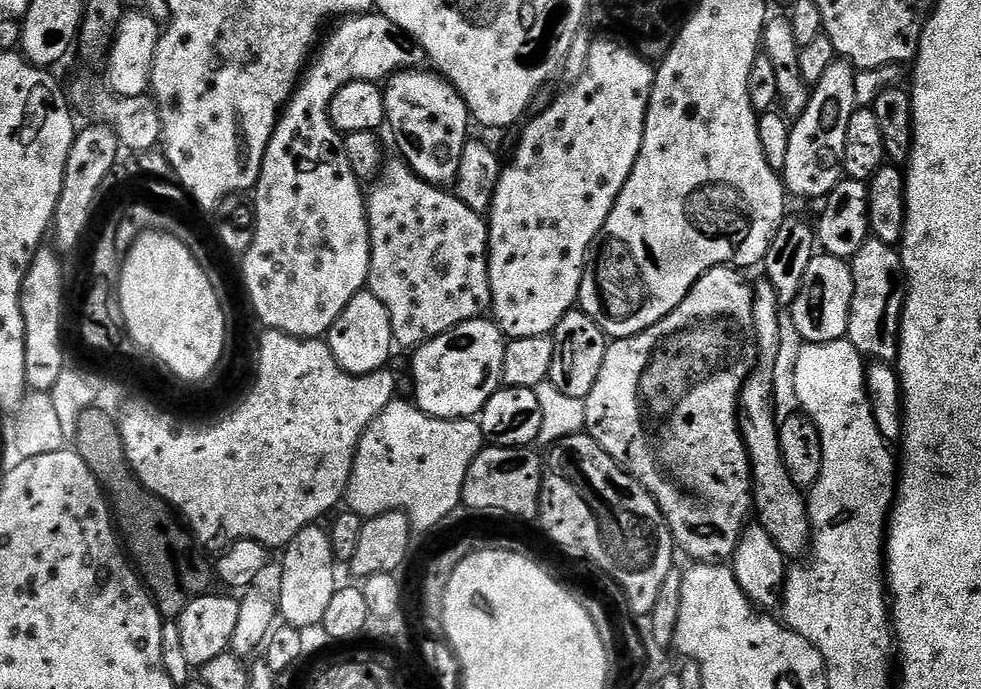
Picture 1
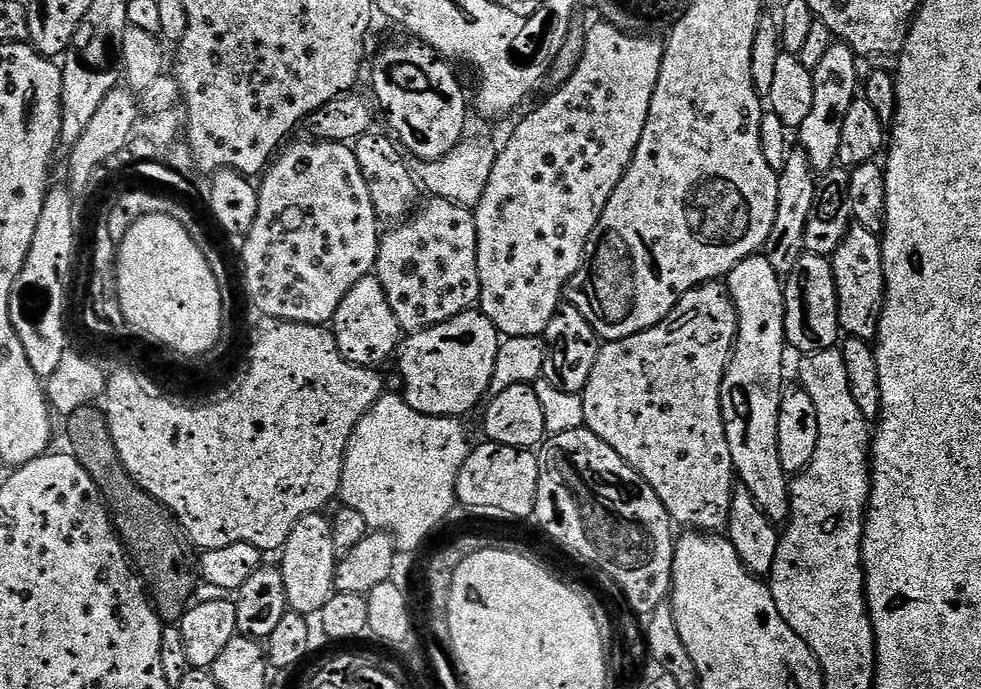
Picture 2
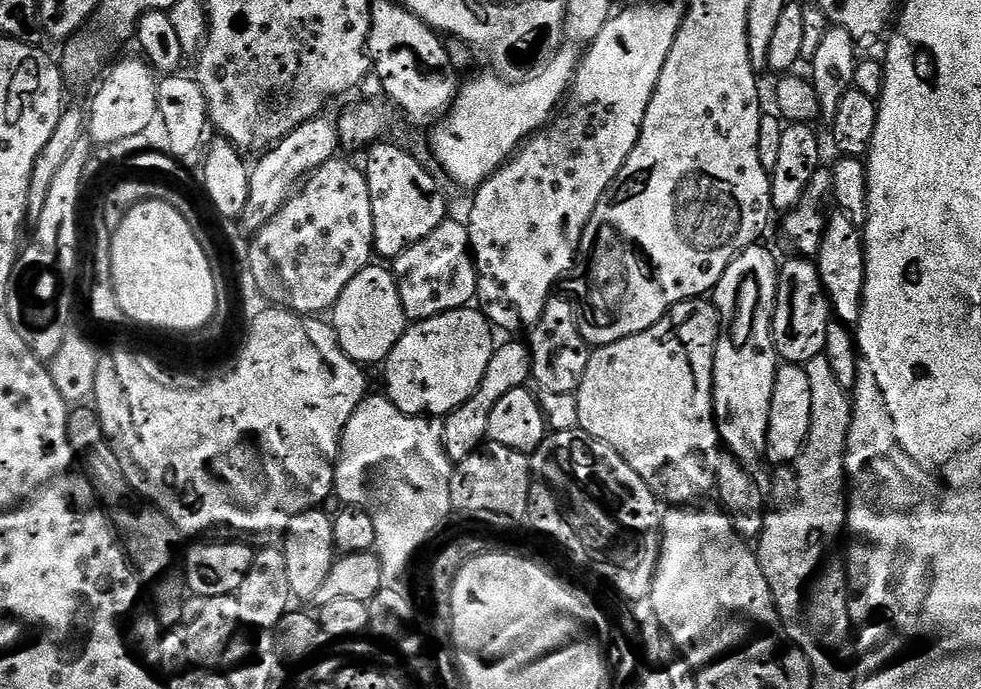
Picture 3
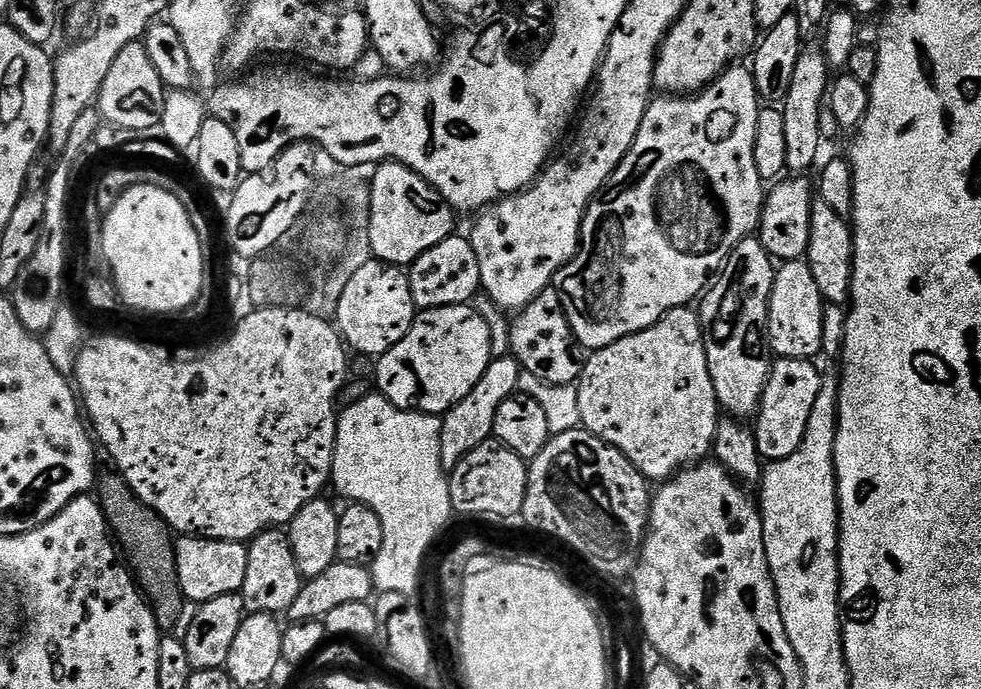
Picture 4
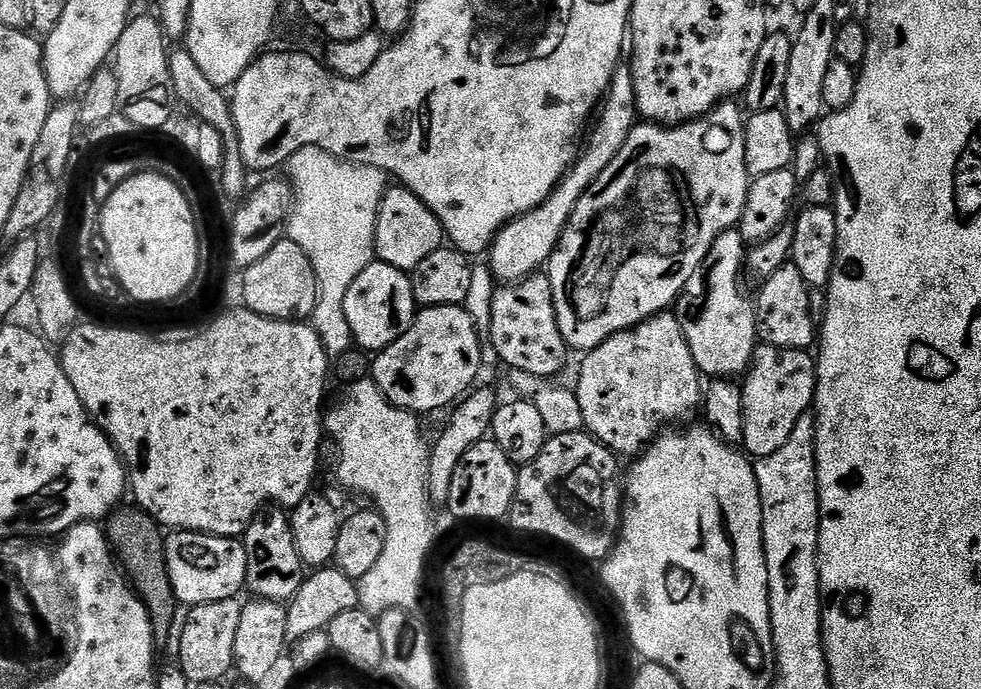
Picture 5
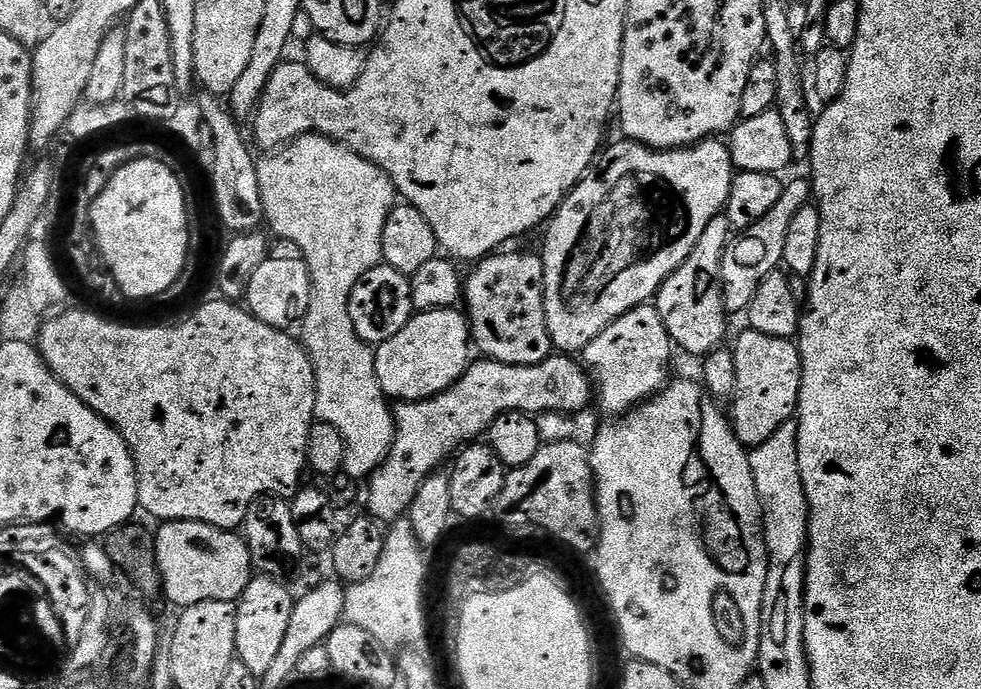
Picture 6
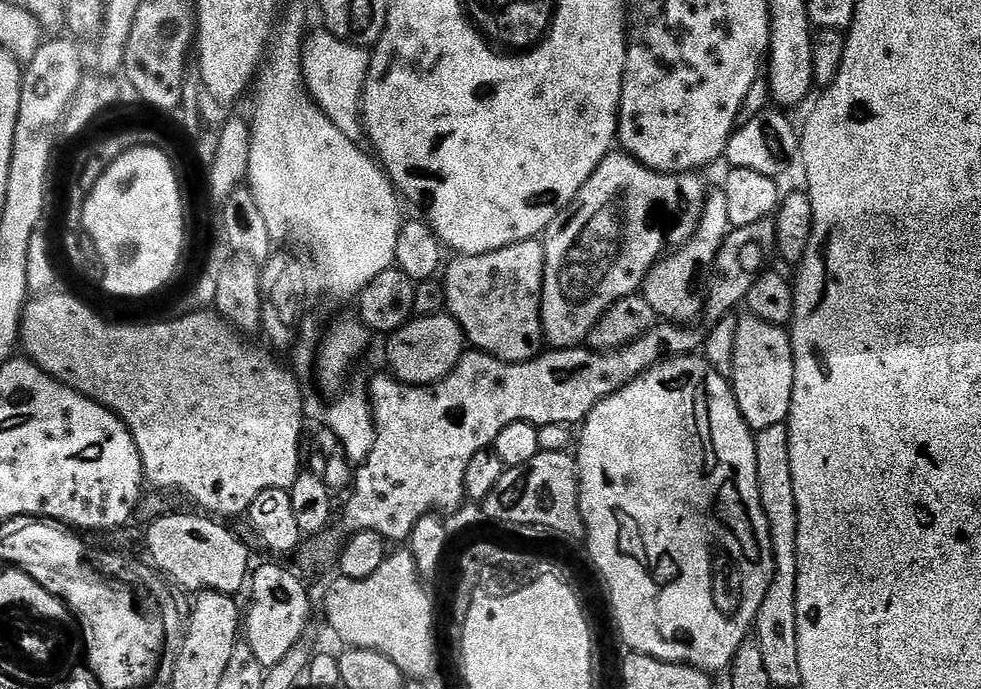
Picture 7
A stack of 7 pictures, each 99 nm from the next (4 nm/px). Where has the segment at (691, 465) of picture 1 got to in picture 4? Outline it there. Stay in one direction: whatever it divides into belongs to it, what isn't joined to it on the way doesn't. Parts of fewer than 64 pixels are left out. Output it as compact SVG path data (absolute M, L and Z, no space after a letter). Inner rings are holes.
M685 306L670 310L661 320L654 322L641 332L630 334L618 342L614 342L605 348L595 349L591 353L589 360L583 361L580 370L580 379L576 384L578 390L578 410L580 411L580 423L585 432L594 434L602 442L614 446L620 451L632 465L644 475L644 479L649 482L663 482L672 479L677 472L703 461L711 453L712 439L716 433L716 425L722 416L722 409L716 403L716 391L714 382L710 378L710 370L706 362L706 346L704 345L704 326L700 322L699 315L691 307Z

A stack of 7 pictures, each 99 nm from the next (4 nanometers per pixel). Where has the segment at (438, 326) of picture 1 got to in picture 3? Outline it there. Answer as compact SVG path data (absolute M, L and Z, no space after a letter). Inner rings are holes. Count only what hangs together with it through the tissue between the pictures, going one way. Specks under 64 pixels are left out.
M455 218L444 220L434 230L434 234L422 238L422 242L414 242L402 254L398 254L390 264L392 276L396 279L398 294L402 298L402 310L407 314L409 321L434 318L443 312L469 307L477 299L476 295L476 261L472 259L472 243L468 233L467 223L460 224Z

